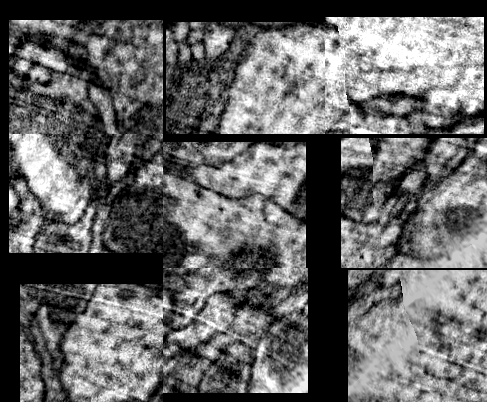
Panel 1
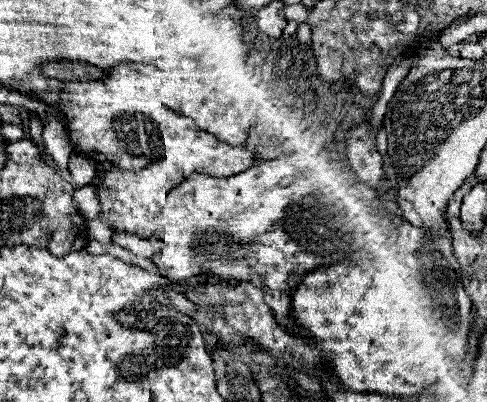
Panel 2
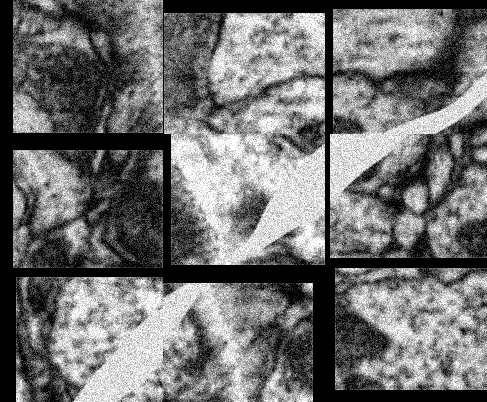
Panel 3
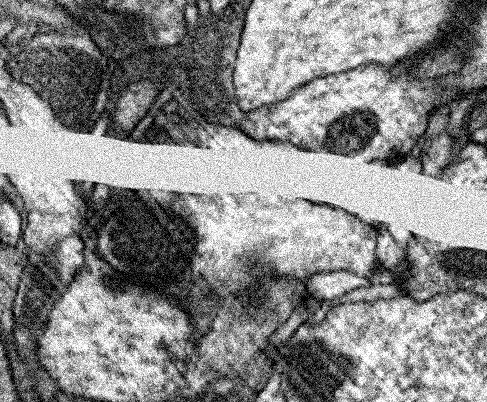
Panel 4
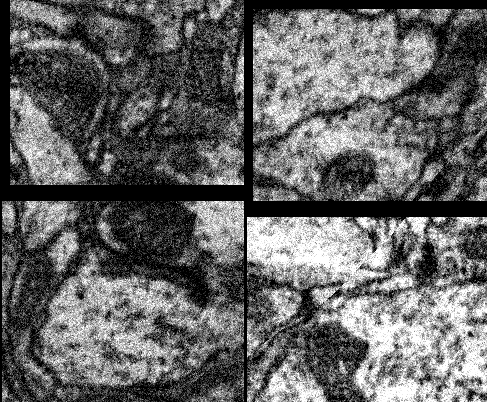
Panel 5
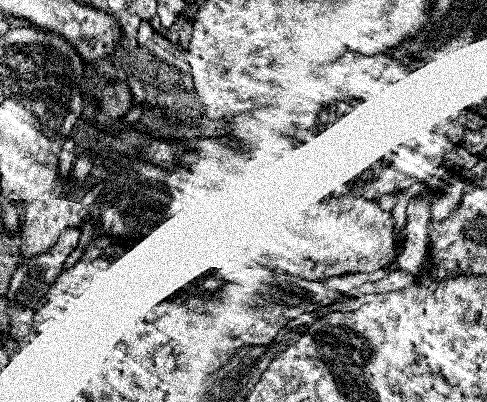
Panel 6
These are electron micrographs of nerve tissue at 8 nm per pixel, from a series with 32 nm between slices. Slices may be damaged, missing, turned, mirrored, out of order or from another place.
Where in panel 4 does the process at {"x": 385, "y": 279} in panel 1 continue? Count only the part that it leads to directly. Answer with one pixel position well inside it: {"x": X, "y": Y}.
{"x": 382, "y": 276}

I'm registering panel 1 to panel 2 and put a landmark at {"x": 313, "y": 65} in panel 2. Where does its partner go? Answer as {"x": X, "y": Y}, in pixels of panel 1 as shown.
{"x": 172, "y": 93}

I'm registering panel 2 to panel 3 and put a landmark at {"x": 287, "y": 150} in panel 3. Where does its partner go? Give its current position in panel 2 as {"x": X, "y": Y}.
{"x": 173, "y": 201}

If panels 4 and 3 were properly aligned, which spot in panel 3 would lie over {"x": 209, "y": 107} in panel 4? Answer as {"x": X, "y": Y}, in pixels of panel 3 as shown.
{"x": 182, "y": 103}

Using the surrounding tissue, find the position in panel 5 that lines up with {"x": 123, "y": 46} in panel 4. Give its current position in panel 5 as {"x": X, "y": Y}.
{"x": 122, "y": 51}

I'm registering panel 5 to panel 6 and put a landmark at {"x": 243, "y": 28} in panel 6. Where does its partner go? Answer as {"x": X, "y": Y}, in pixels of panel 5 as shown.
{"x": 289, "y": 49}

